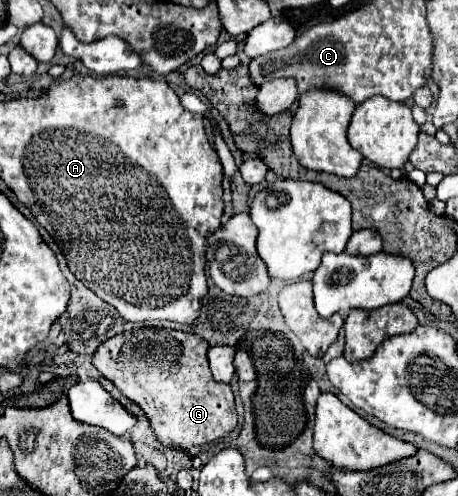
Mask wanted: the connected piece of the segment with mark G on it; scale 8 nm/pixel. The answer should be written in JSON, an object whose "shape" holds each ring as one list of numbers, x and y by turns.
{"shape":[[139,328,99,344,93,366,147,416,157,440,169,450,189,450,227,436,237,426,233,390,213,380,205,338,161,328]]}

